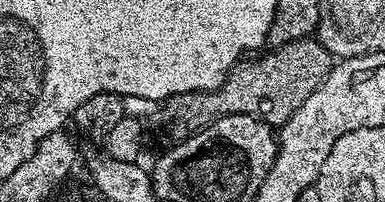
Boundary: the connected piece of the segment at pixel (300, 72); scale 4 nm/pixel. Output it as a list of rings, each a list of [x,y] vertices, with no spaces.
[[[314,37],[302,38],[296,42],[286,42],[284,46],[277,46],[268,51],[268,54],[260,53],[255,56],[260,56],[260,58],[255,58],[252,62],[240,61],[227,73],[227,79],[215,90],[204,90],[193,94],[174,94],[163,99],[158,107],[157,121],[159,120],[163,125],[164,132],[171,137],[170,141],[172,143],[183,142],[189,136],[206,128],[209,123],[230,114],[248,114],[261,119],[272,128],[282,127],[283,123],[289,120],[289,116],[293,116],[293,112],[297,112],[297,108],[301,108],[301,104],[305,104],[305,100],[309,100],[309,96],[313,96],[313,92],[319,87],[321,80],[325,80],[325,76],[329,76],[333,65],[331,53]]]

